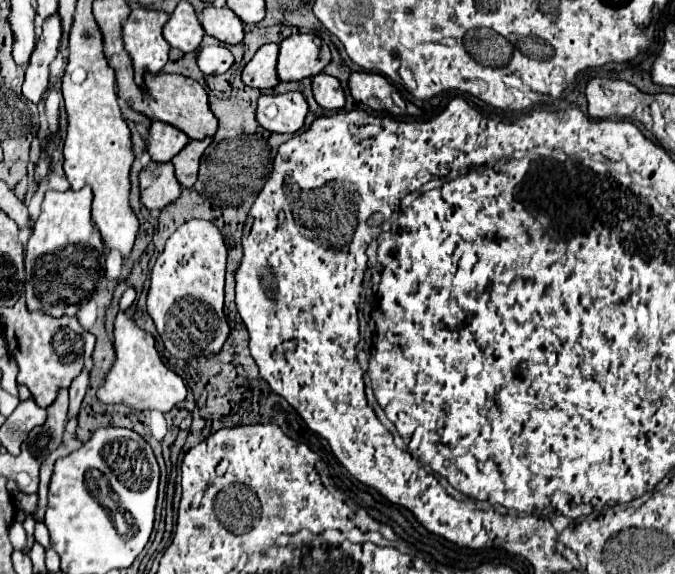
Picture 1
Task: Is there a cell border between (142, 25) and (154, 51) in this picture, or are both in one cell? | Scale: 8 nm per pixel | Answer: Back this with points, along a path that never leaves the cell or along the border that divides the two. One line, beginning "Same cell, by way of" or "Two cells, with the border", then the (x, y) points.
Same cell, by way of (145, 41)

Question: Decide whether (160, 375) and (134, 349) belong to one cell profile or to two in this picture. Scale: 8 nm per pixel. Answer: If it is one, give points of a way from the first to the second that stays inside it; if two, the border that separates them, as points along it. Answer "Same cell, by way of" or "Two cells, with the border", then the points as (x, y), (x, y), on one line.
Same cell, by way of (139, 370)

